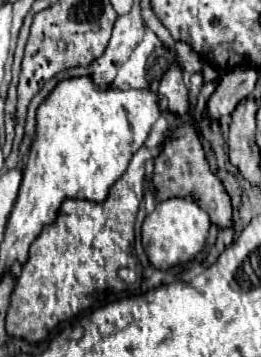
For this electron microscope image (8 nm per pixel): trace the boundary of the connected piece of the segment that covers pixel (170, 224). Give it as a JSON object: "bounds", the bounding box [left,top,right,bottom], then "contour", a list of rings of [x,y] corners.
{"bounds":[142,197,210,269],"contour":[[[172,197],[156,203],[156,209],[150,215],[146,215],[142,223],[142,245],[154,267],[168,269],[172,265],[194,259],[196,253],[200,253],[204,247],[208,229],[210,229],[210,217],[198,203]]]}

